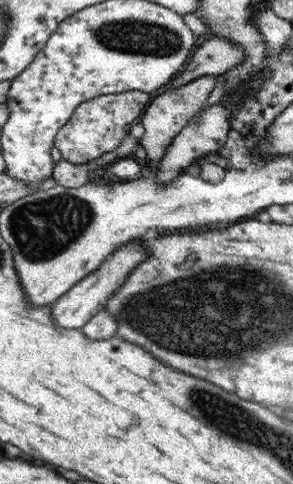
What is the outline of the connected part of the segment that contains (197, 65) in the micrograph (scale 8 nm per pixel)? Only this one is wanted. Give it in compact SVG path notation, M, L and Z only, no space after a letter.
M210 38L194 50L180 76L172 79L162 91L173 90L201 76L222 75L223 72L237 67L245 58L245 50L231 40Z

